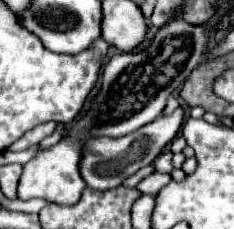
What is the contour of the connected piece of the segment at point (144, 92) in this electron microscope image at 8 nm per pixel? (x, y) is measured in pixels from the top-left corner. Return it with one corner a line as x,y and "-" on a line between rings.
170,19
156,31
154,41
146,49
136,53
114,53
104,65
104,83
100,91
90,101
90,107
74,119
74,127
66,131
60,143
40,151
36,159
24,165
18,197
42,197
58,205
74,205
86,187
80,177
80,153
84,145
92,137
124,137
160,117
168,95
182,87
188,73
192,73
204,57
210,35
212,29
208,23
192,25
180,19

